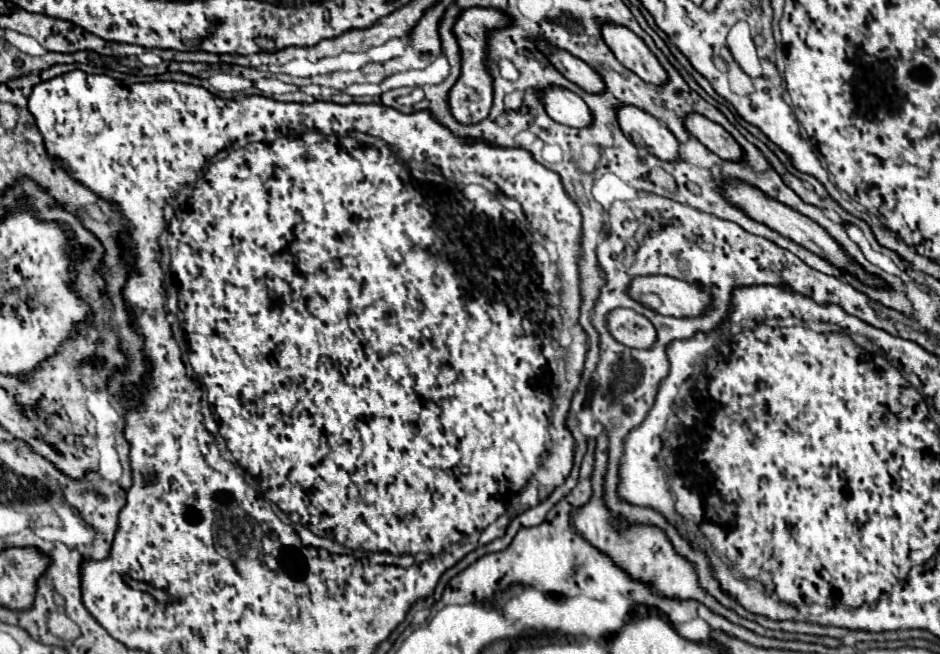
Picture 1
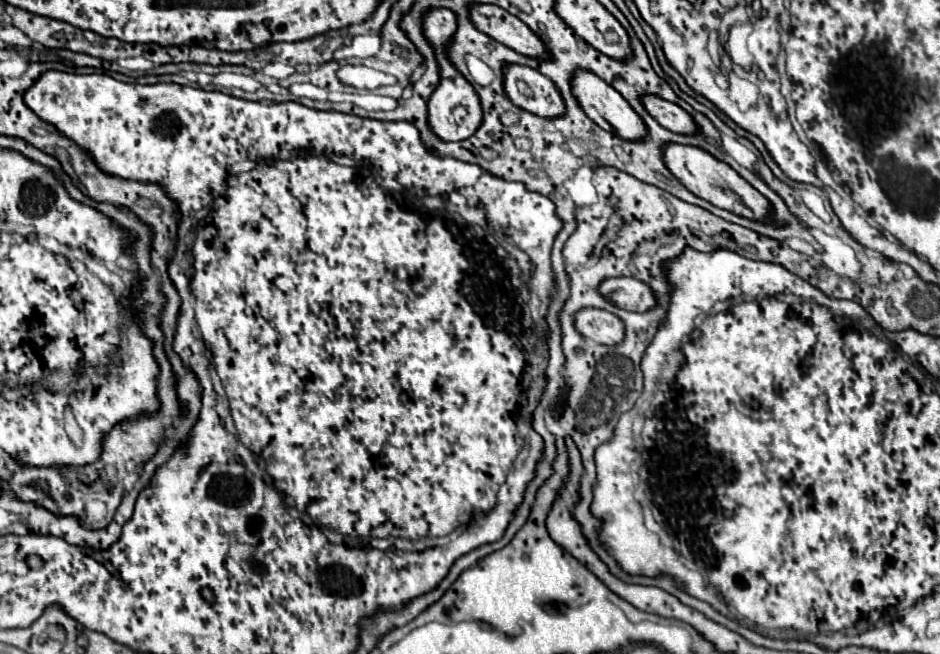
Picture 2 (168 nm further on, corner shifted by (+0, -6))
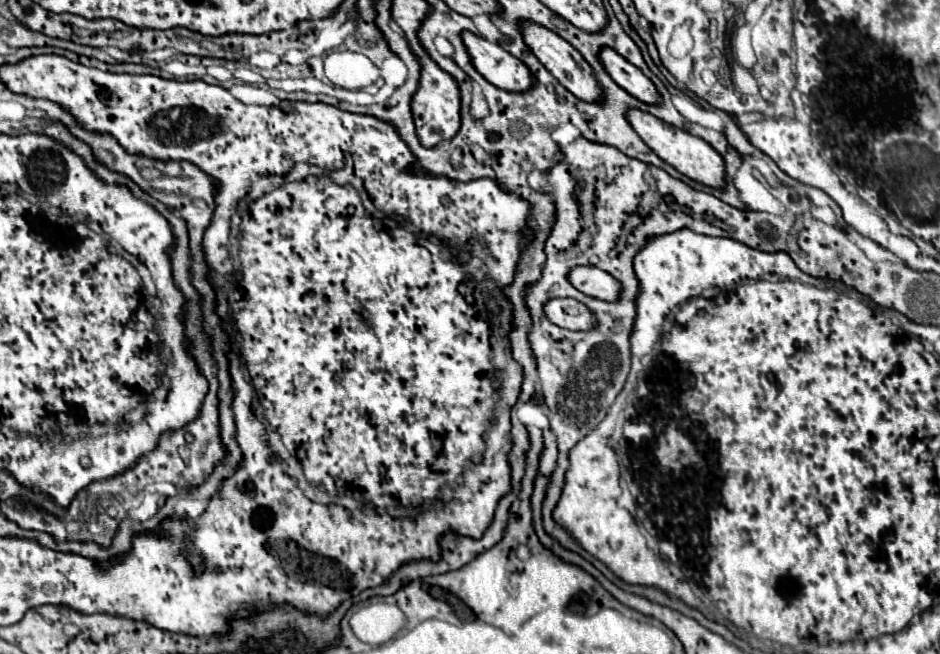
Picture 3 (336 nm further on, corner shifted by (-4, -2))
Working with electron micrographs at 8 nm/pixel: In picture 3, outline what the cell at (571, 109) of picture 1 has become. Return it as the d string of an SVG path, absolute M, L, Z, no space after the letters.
M464 32L464 44L468 46L468 54L476 70L494 86L518 94L536 86L536 76L532 70L496 42L488 42L482 36Z

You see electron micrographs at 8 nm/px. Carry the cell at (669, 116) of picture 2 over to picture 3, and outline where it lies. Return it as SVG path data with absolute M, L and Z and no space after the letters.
M604 48L600 52L600 60L604 62L604 68L612 76L612 80L618 86L622 86L628 94L632 94L634 98L638 98L644 104L658 106L662 102L662 98L658 94L656 86L652 84L652 80L646 78L642 74L642 70L638 70L636 66L632 66L630 62L626 62L624 58L620 58L614 50Z

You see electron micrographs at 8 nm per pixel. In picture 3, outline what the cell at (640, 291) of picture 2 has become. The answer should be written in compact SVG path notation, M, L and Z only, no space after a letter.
M578 266L570 272L570 282L580 292L606 302L616 302L622 292L622 284L608 272L594 266Z

